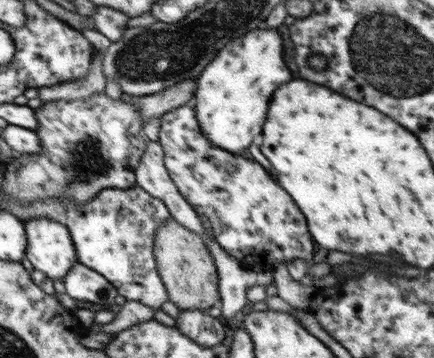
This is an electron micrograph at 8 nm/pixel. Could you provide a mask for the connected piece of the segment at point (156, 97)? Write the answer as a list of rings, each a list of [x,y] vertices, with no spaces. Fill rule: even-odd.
[[[190,78],[151,95],[137,97],[122,93],[122,100],[139,108],[144,125],[150,118],[158,118],[174,108],[191,104],[197,89],[196,84],[196,79]]]

